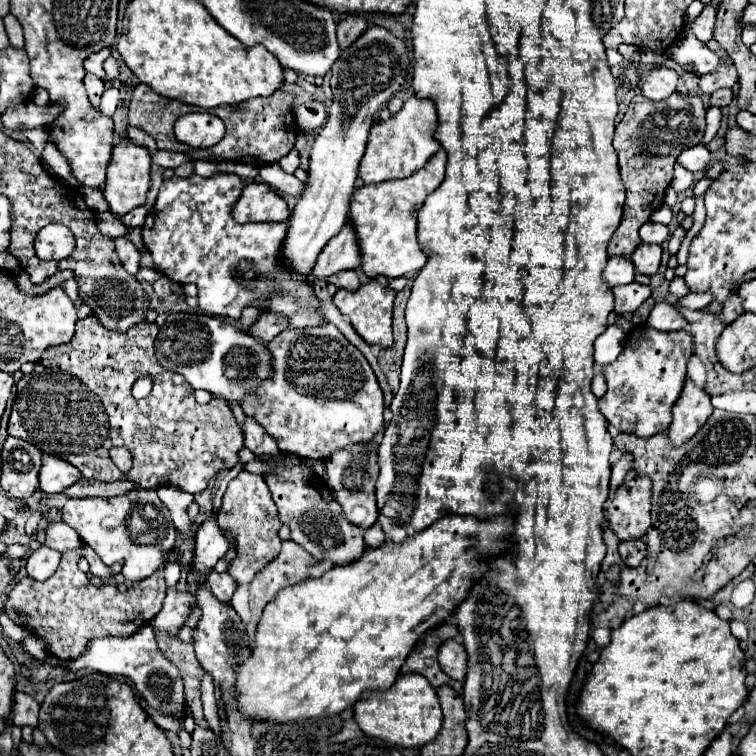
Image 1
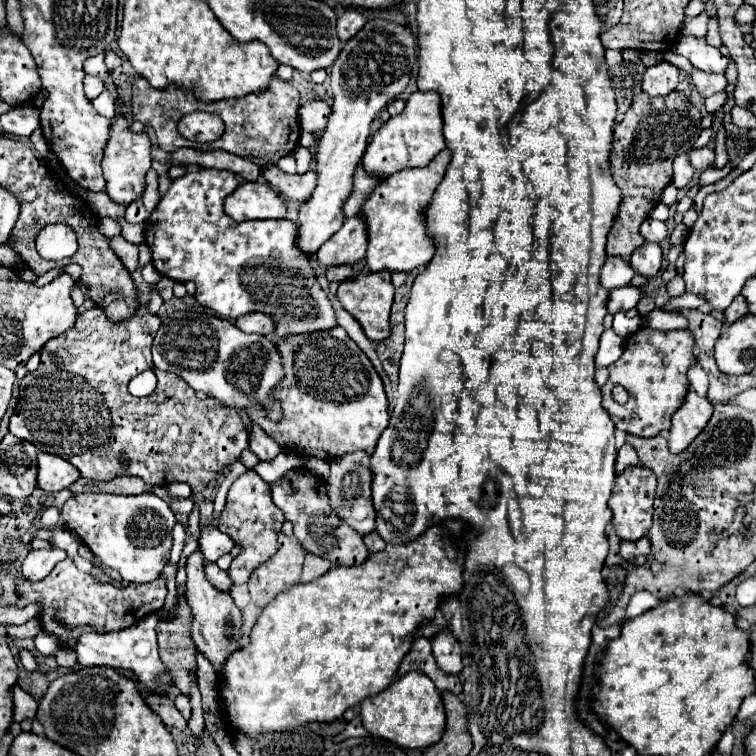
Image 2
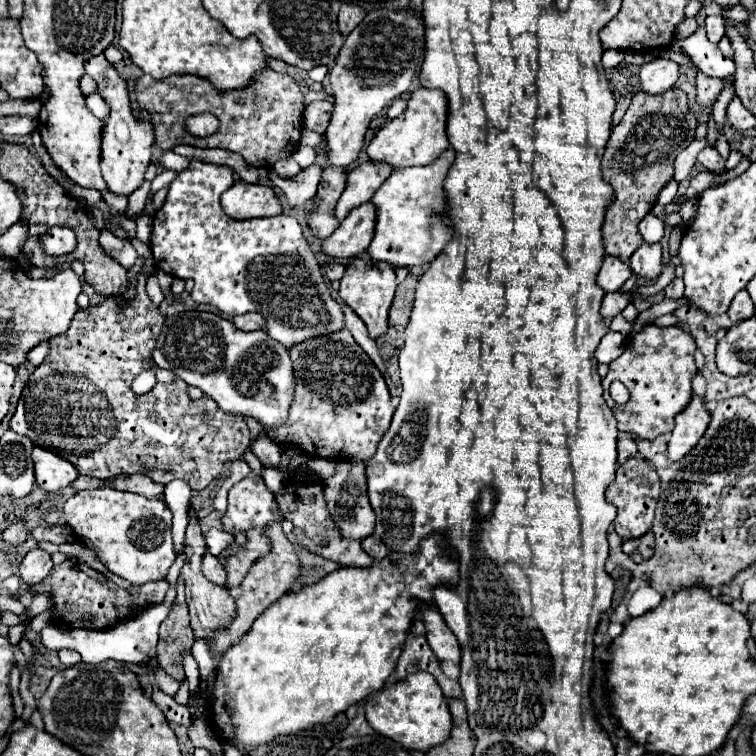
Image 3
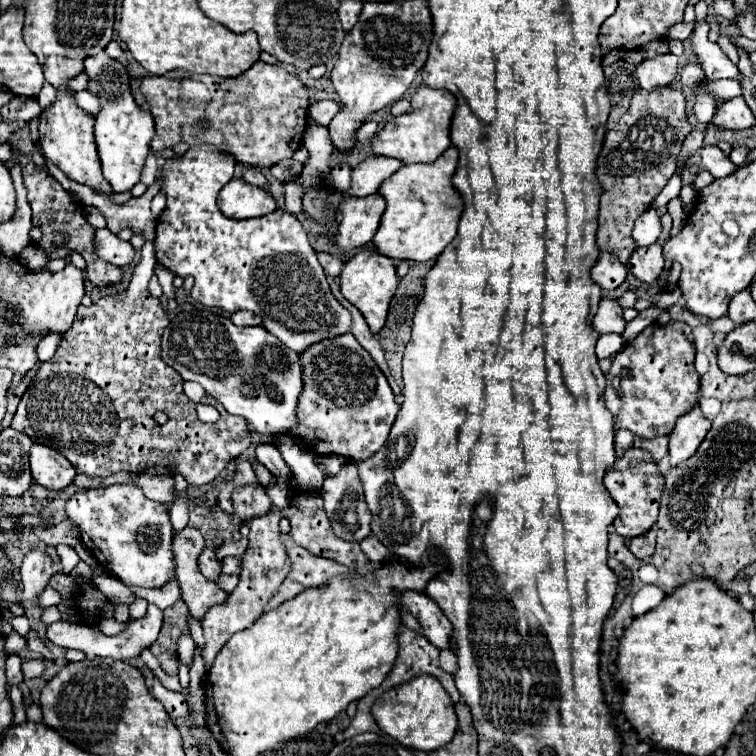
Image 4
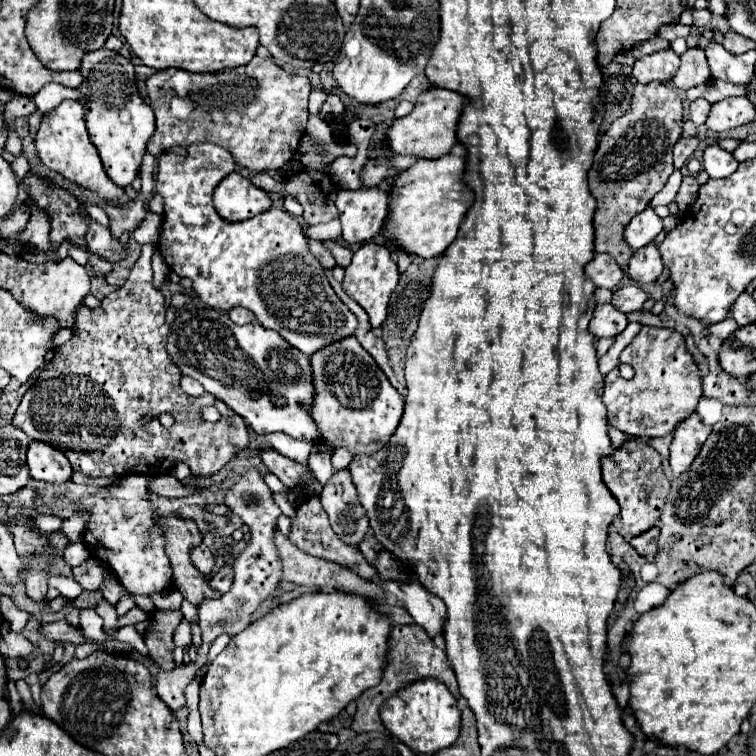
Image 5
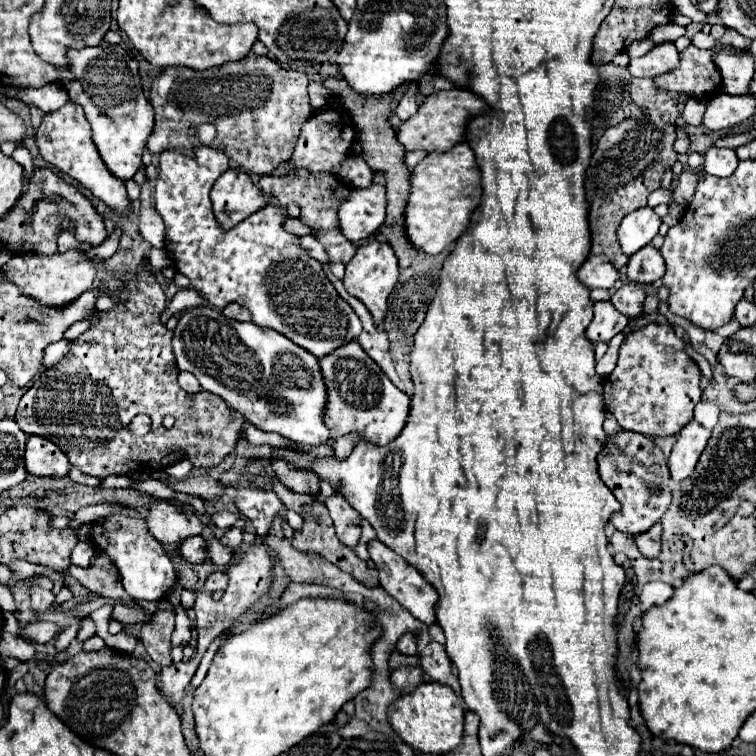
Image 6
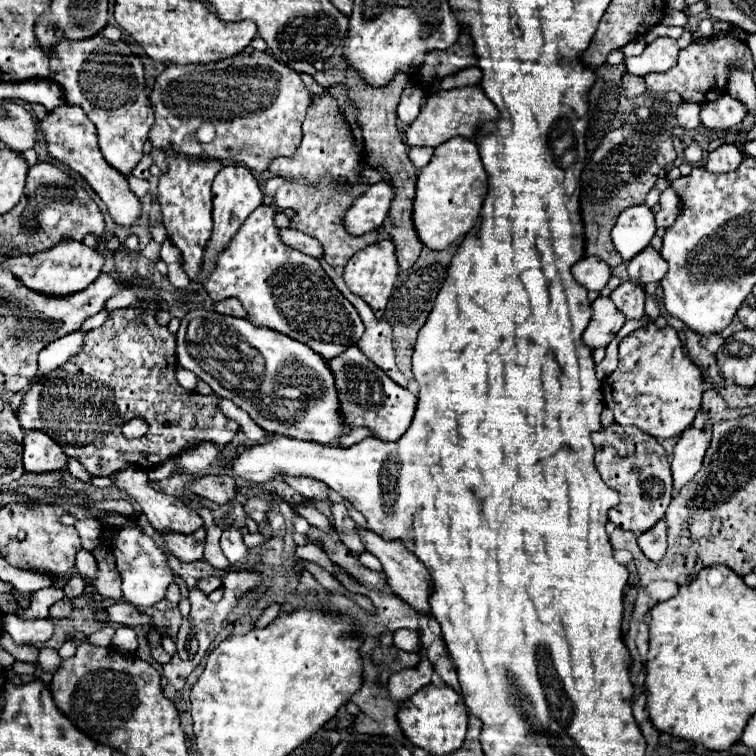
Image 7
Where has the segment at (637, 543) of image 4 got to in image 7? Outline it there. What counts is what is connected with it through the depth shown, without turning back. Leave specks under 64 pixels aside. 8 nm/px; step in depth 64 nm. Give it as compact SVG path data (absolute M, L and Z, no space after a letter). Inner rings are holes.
M660 520L652 530L638 536L638 546L646 558L658 562L666 552L666 524Z

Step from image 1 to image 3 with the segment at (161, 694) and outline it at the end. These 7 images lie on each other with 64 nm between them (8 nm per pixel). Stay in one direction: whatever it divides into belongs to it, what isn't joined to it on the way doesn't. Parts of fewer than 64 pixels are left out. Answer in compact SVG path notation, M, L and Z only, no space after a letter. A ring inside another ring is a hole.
M172 480L164 488L164 502L174 514L174 524L172 524L172 536L174 536L174 550L180 554L182 544L184 544L184 530L188 526L188 502L190 502L190 492L192 488L182 482L182 480ZM170 586L166 592L166 598L156 608L148 608L148 612L142 612L142 616L136 616L136 620L128 620L124 624L116 624L112 630L82 630L76 628L72 632L60 632L57 624L50 624L41 632L41 642L47 649L62 650L70 648L76 650L82 656L82 662L86 664L100 664L104 660L116 660L126 664L140 664L148 666L150 660L156 660L156 644L158 644L158 628L162 620L168 616L172 604L176 600L176 588Z

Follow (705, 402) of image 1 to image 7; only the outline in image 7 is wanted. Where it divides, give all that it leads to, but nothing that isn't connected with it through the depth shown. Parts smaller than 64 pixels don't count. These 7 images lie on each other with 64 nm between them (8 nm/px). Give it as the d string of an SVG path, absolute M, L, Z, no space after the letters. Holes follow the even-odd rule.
M690 426L688 430L682 432L678 444L674 446L672 464L670 464L676 490L688 484L694 478L694 474L702 468L702 458L706 454L708 444L710 444L710 434L706 430Z

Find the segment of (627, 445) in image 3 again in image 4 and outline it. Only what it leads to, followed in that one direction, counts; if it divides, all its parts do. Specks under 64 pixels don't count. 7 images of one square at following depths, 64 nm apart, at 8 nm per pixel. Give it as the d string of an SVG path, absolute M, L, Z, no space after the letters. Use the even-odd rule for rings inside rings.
M618 430L616 432L616 454L618 454L618 458L632 446L634 446L634 434L630 434L628 430Z

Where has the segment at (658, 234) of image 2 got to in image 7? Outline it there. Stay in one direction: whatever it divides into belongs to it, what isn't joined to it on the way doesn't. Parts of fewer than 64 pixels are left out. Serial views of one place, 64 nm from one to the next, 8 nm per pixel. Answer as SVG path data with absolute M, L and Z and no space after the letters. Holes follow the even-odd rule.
M642 204L626 208L618 216L618 222L612 230L612 242L620 252L622 260L628 262L650 244L654 234L656 234L654 212L646 204Z

